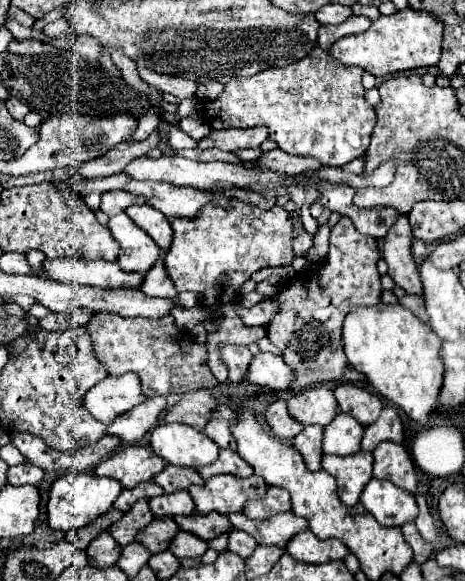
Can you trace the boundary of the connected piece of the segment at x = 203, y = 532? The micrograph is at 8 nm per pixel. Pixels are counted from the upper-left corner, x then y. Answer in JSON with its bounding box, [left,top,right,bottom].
[174,513,232,541]

